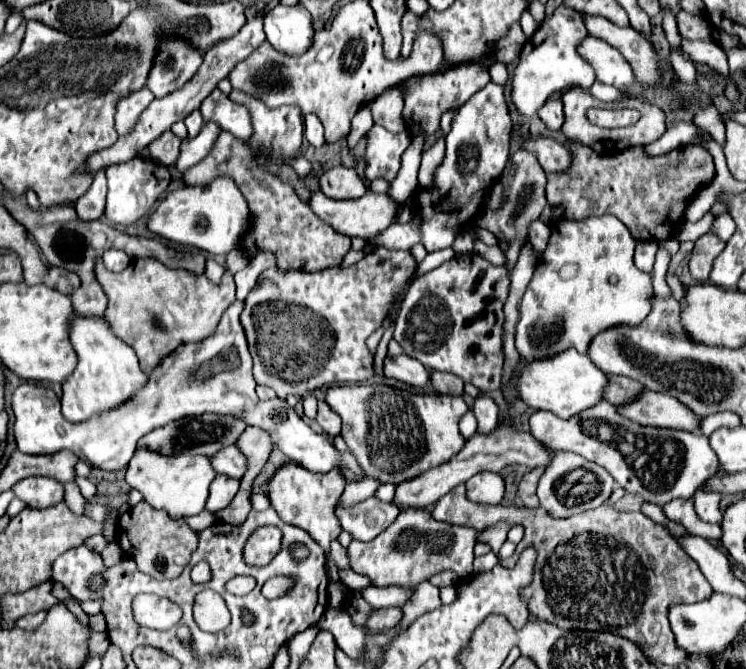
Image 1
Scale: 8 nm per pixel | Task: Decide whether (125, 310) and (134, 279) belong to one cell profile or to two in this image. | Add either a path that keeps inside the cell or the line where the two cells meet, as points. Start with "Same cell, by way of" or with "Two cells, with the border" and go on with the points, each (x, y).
Same cell, by way of (130, 295)

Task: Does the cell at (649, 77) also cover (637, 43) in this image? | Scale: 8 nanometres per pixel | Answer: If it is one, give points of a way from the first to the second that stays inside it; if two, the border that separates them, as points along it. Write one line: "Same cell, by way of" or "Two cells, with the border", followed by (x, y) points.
Same cell, by way of (644, 59)

